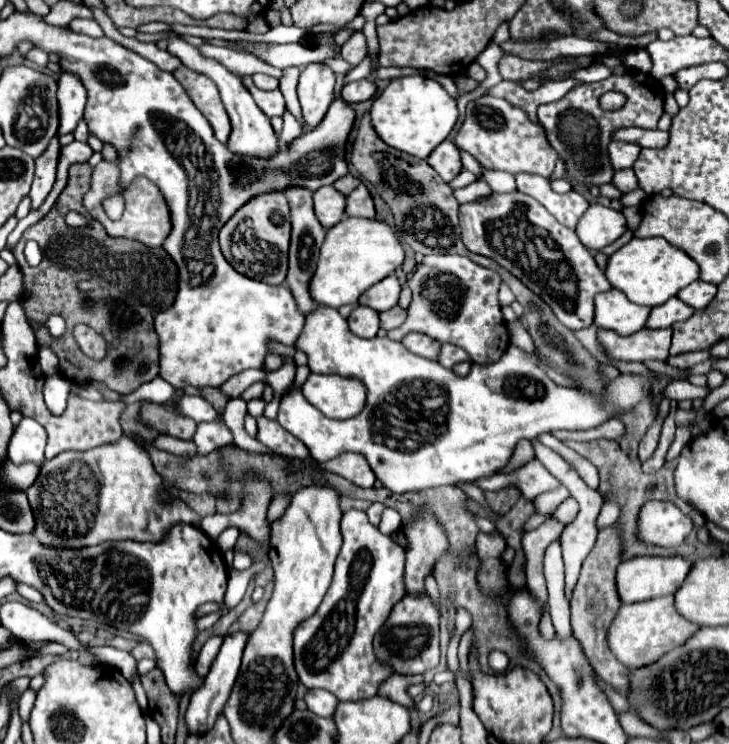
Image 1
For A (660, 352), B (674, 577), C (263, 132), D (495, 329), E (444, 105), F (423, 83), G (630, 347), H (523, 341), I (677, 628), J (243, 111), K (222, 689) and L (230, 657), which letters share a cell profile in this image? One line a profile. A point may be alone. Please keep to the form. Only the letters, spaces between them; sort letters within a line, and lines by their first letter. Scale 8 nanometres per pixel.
A G
B
C J
D
E F
H
I
K L

